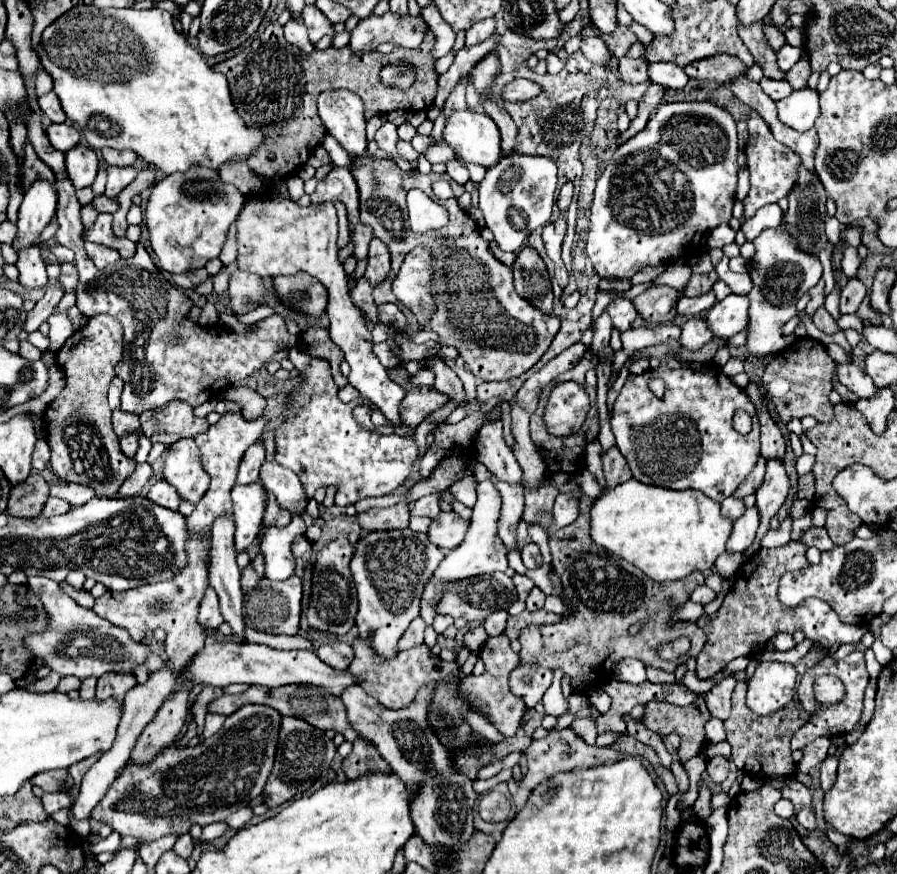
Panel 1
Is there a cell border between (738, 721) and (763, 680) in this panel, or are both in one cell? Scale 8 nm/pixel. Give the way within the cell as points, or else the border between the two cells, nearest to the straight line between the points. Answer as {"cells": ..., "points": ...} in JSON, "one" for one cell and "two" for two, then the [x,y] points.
{"cells":"two","points":[[746,680],[746,705],[756,715],[771,715],[786,706]]}

